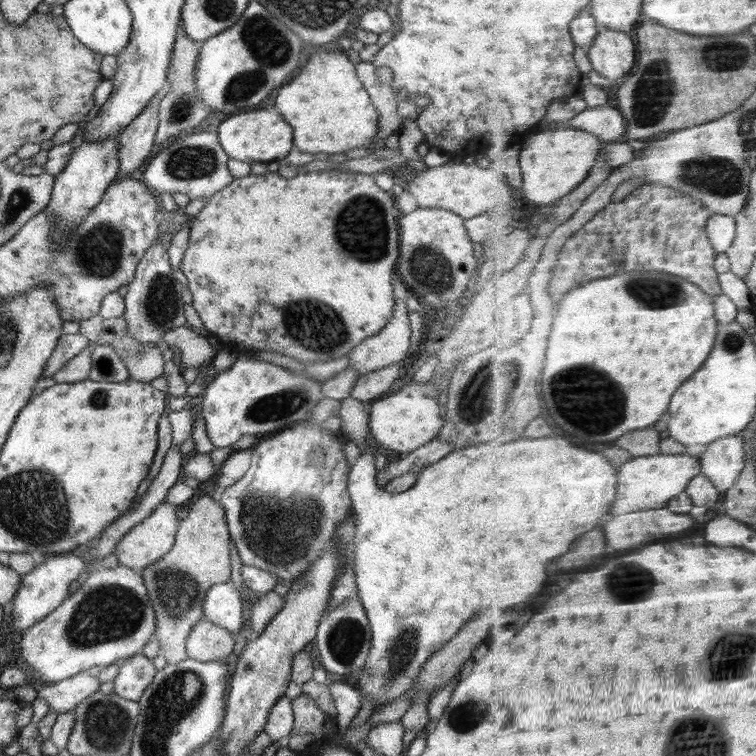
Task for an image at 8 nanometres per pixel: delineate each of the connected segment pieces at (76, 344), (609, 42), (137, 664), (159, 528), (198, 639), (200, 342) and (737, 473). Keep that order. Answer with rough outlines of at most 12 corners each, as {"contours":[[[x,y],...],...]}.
{"contours":[[[79,332],[63,333],[46,362],[52,377],[92,343]],[[619,30],[599,33],[588,54],[613,81],[636,66],[636,42]],[[140,652],[116,664],[112,692],[138,702],[156,676]],[[163,501],[115,548],[137,573],[175,543],[178,515]],[[208,619],[193,627],[185,647],[200,662],[223,662],[236,635]],[[184,325],[164,335],[186,369],[200,370],[219,351]],[[744,435],[707,447],[701,474],[722,494],[747,465]]]}

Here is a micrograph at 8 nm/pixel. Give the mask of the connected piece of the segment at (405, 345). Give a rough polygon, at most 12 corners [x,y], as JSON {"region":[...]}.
{"region":[[404,301],[351,351],[356,374],[403,362],[412,344]]}

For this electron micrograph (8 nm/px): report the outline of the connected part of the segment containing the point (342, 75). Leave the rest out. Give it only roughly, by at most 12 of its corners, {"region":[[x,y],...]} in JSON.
{"region":[[345,54],[278,90],[302,152],[371,148],[378,111]]}

